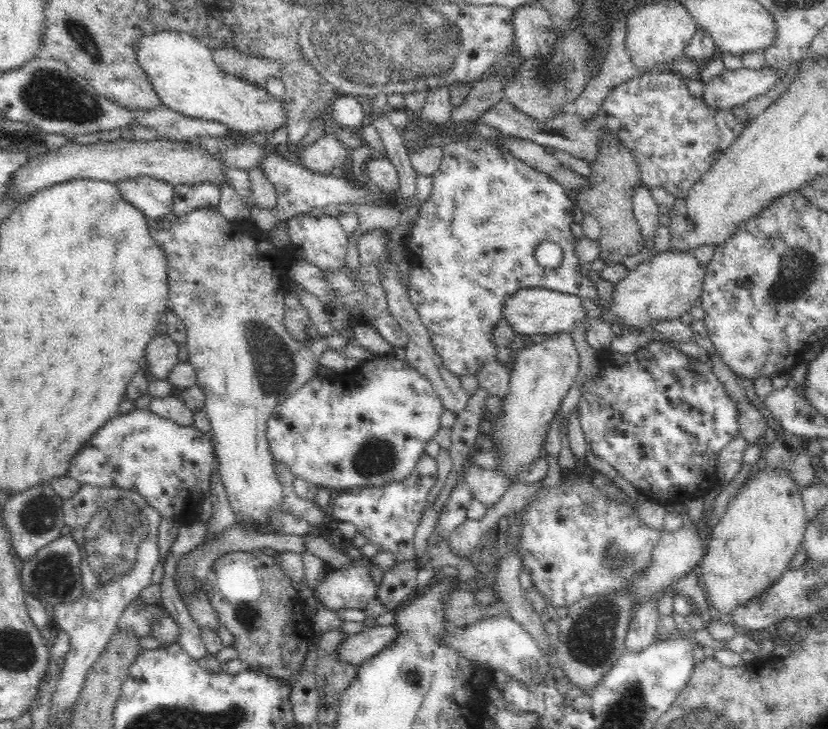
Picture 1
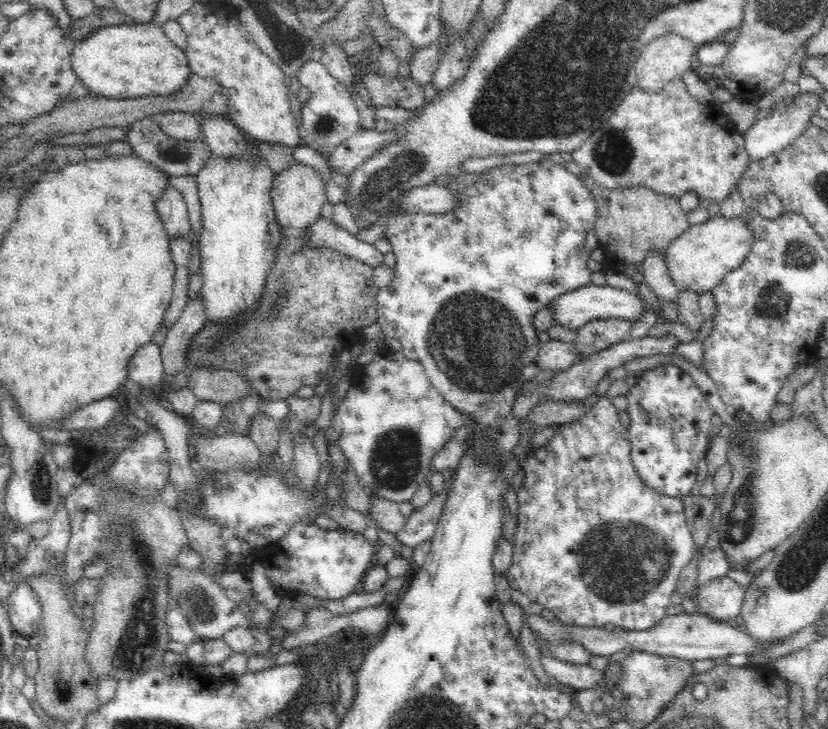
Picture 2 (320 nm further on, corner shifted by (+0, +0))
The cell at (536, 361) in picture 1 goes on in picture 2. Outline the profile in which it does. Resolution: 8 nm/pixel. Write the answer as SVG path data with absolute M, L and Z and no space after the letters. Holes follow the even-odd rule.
M551 339L539 344L536 364L542 370L563 371L577 362L578 354L572 343Z

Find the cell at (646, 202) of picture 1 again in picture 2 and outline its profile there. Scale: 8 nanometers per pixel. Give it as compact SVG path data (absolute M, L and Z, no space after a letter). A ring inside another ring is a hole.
M650 251L643 262L643 281L663 302L680 304L680 290L671 279L666 261L661 253Z

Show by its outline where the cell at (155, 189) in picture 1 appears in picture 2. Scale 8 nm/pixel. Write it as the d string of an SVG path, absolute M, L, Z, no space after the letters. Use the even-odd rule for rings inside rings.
M169 184L164 189L162 196L156 201L156 208L169 238L191 236L188 209L182 198L182 193Z

